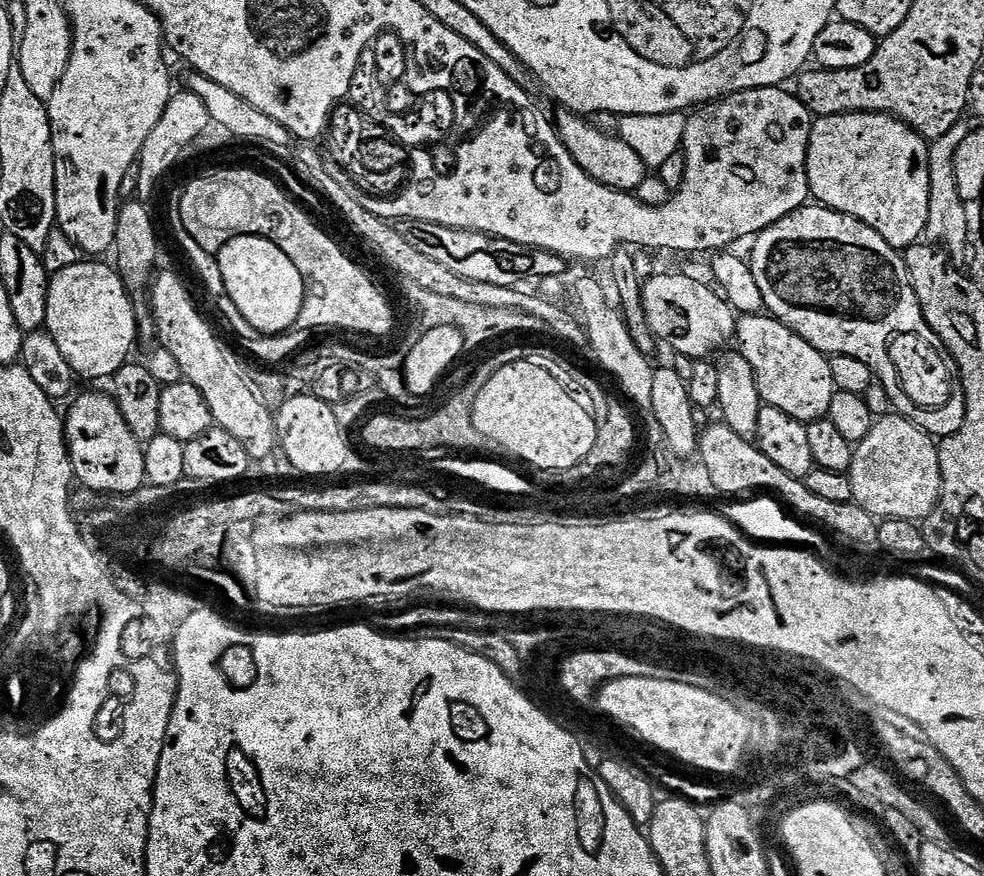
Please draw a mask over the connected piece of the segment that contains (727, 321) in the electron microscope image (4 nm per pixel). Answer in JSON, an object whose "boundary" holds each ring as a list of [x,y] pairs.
{"boundary":[[[657,274],[645,279],[643,286],[644,309],[650,322],[650,330],[655,334],[657,341],[664,343],[665,340],[672,352],[690,355],[695,361],[703,360],[711,357],[711,352],[719,353],[725,347],[723,344],[735,337],[737,313],[732,311],[728,301],[715,287],[707,288],[702,281],[695,280],[692,276],[657,276]]]}

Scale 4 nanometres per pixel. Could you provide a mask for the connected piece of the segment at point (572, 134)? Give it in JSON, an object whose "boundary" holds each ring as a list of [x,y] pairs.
{"boundary":[[[560,110],[557,113],[554,116],[554,127],[560,133],[560,141],[564,143],[574,162],[578,162],[580,169],[590,178],[608,188],[615,188],[617,192],[635,193],[644,180],[646,169],[642,158],[638,158],[638,154],[630,150],[628,143],[620,139],[619,135],[607,136],[602,129],[592,125],[591,119],[581,116],[579,112]]]}

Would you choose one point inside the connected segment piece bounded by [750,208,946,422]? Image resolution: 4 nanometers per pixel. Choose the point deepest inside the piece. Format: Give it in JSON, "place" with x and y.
{"place":[836,282]}

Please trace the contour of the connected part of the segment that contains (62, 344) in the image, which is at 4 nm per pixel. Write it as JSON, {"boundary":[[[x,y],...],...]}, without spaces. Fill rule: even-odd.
{"boundary":[[[84,258],[49,279],[44,328],[58,342],[58,350],[66,354],[77,377],[104,382],[129,363],[136,342],[136,312],[117,269],[100,263],[104,262]]]}

